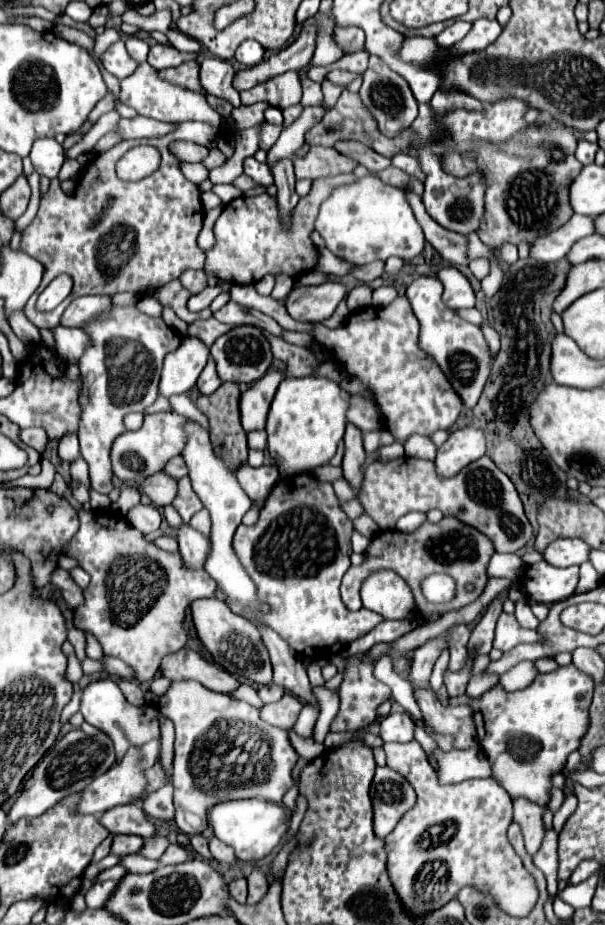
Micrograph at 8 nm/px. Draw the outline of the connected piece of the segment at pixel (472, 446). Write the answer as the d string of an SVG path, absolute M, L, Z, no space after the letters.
M473 424L459 428L449 434L447 442L439 448L435 466L441 476L455 476L473 460L481 458L487 452L487 438L481 428Z

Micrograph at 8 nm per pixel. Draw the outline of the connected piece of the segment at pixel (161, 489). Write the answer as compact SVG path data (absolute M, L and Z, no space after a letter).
M165 472L149 476L141 486L141 492L145 492L155 506L167 506L177 498L177 480Z

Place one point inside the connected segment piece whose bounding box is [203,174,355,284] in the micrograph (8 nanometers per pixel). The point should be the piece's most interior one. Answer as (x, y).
(249, 242)

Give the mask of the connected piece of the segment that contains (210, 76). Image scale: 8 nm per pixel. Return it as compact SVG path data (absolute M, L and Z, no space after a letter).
M205 58L201 60L199 68L199 84L205 90L205 94L223 96L223 84L233 84L235 70L229 62L221 58Z

